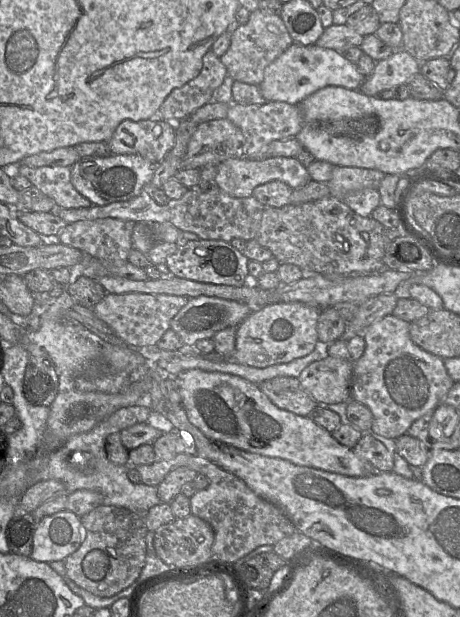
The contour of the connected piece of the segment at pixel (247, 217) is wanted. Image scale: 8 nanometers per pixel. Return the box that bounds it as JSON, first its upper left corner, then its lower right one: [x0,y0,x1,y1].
[51,186,265,242]

